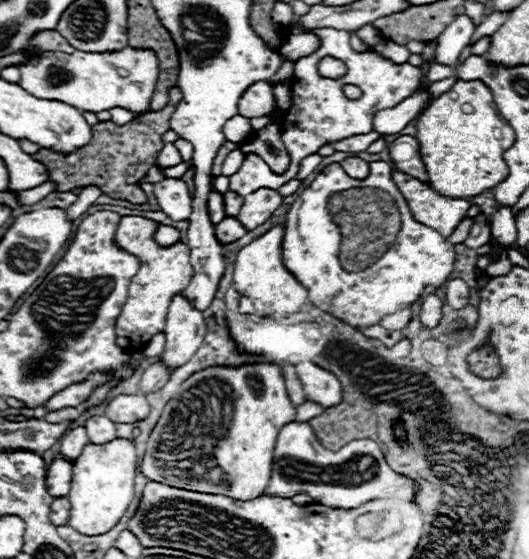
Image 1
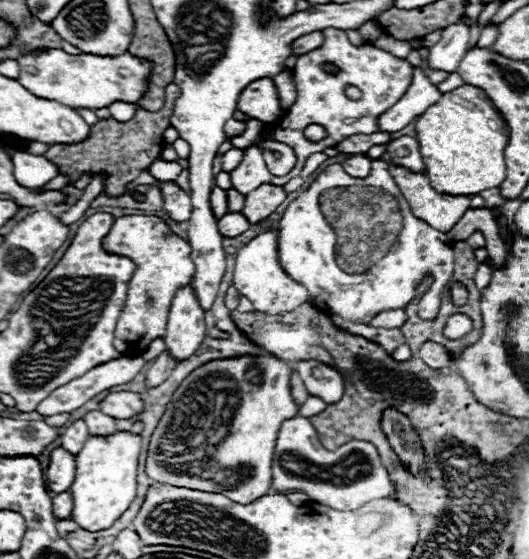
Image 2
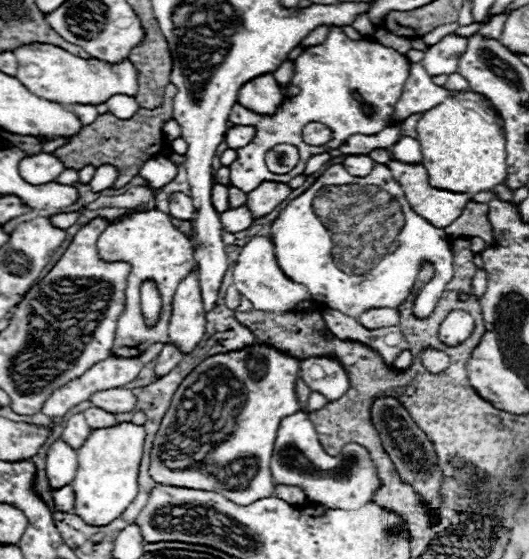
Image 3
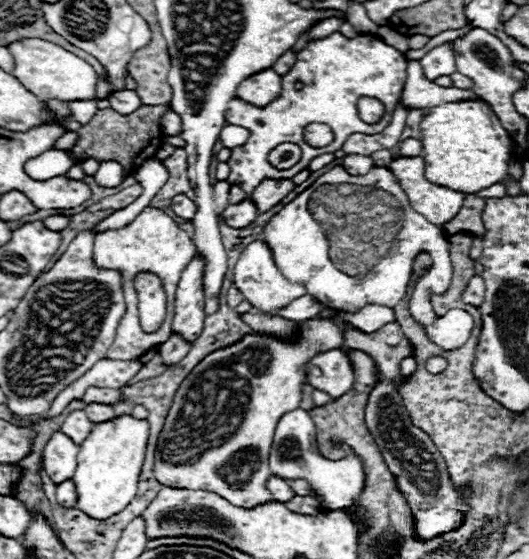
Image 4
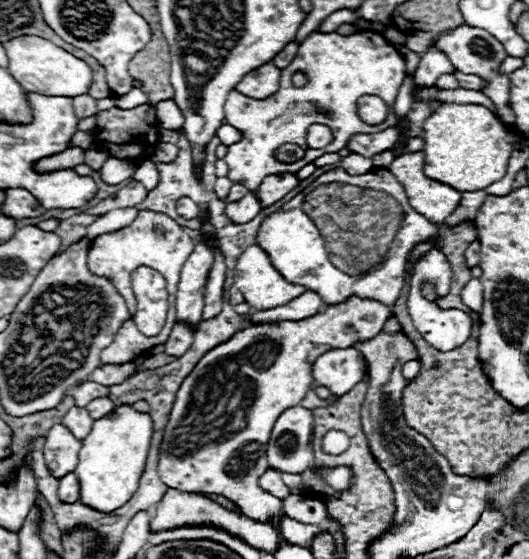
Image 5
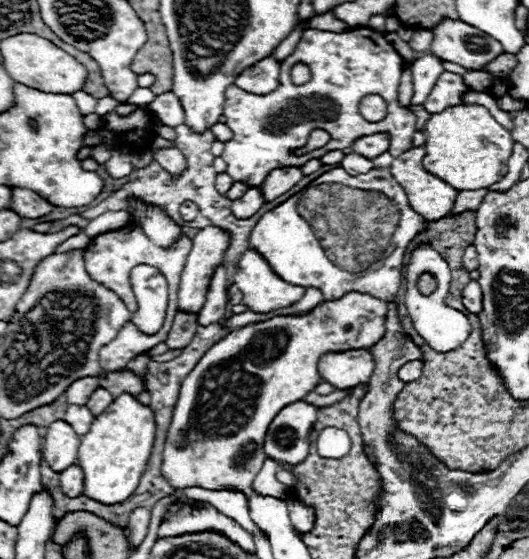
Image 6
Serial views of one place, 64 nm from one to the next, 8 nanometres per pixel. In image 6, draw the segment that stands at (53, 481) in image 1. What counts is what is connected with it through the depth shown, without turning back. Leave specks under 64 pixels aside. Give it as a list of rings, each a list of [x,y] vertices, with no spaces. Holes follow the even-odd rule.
[[[56,420],[48,426],[42,456],[52,470],[62,472],[64,468],[76,462],[78,446],[80,446],[80,436],[72,430],[72,426],[64,420]]]

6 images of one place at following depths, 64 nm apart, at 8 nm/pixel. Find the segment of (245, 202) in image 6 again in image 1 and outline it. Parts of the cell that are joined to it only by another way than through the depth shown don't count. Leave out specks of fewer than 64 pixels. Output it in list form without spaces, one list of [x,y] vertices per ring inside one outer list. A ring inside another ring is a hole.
[[[226,216],[222,222],[216,224],[216,236],[218,236],[218,240],[222,244],[238,240],[240,236],[244,236],[244,232],[248,232],[248,230],[244,230],[240,220],[234,218],[234,216]]]

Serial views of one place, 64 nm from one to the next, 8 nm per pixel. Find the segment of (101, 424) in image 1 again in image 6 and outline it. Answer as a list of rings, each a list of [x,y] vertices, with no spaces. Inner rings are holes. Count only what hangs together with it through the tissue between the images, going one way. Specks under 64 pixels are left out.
[[[98,386],[98,388],[94,390],[94,394],[90,396],[90,400],[88,400],[88,404],[86,404],[86,406],[92,410],[92,414],[94,414],[94,416],[98,416],[100,412],[104,412],[104,410],[106,410],[106,406],[108,406],[108,404],[112,404],[112,400],[114,400],[114,398],[112,398],[112,394],[110,394],[106,388]]]

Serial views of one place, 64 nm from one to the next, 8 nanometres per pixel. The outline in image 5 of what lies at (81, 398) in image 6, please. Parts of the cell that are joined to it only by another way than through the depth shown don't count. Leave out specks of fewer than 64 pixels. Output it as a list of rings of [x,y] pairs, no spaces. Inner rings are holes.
[[[82,382],[82,384],[76,384],[74,386],[74,392],[72,392],[72,398],[76,402],[76,406],[86,406],[90,400],[94,400],[96,396],[106,396],[108,390],[106,386],[102,384],[96,384],[96,382]]]

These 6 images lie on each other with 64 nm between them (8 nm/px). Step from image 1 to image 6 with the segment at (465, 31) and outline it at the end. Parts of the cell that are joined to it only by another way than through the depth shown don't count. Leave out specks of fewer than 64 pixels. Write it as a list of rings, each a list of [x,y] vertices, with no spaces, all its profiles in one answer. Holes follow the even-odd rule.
[[[424,54],[422,58],[418,58],[412,64],[412,76],[414,76],[414,96],[410,104],[424,104],[424,100],[428,98],[430,90],[436,84],[436,78],[440,76],[440,72],[444,72],[440,58],[436,58],[434,54]]]

